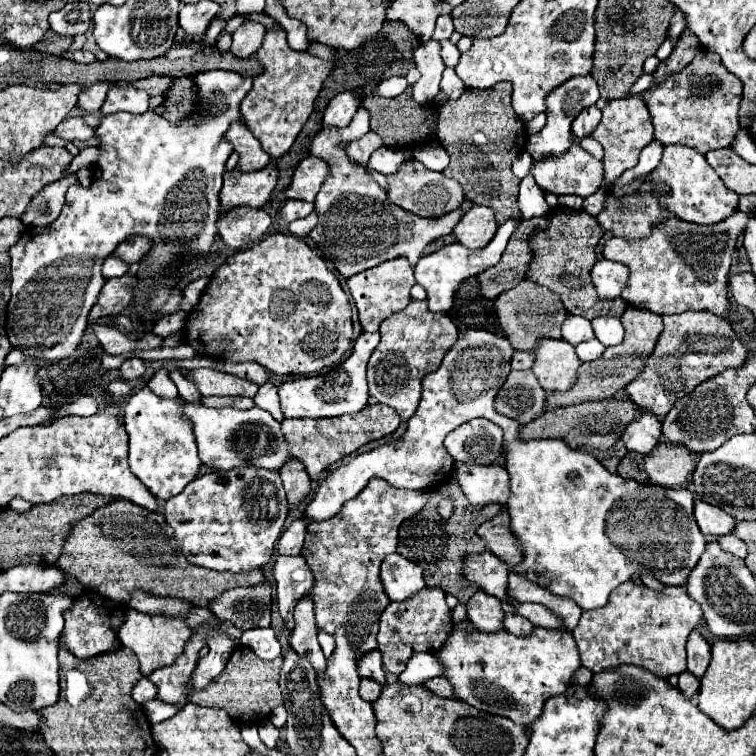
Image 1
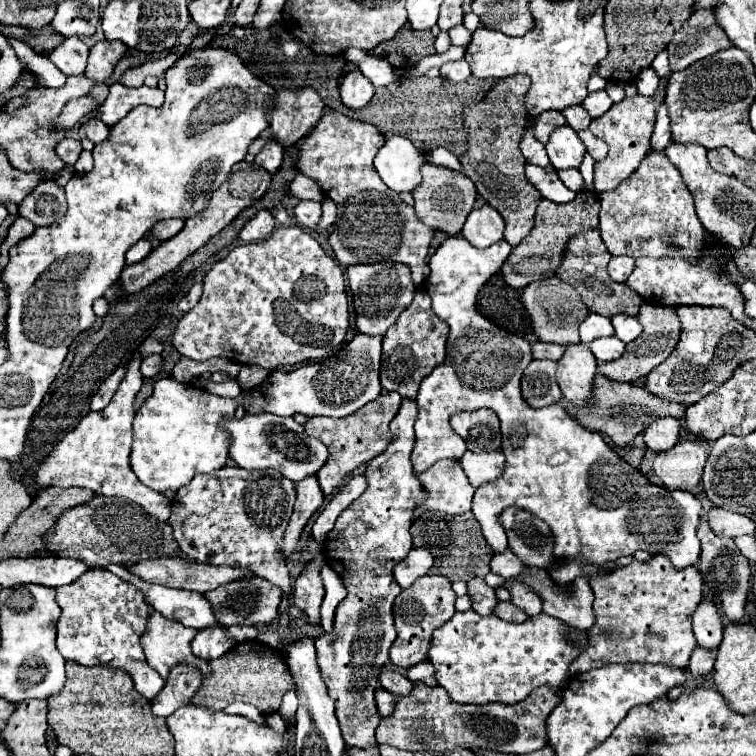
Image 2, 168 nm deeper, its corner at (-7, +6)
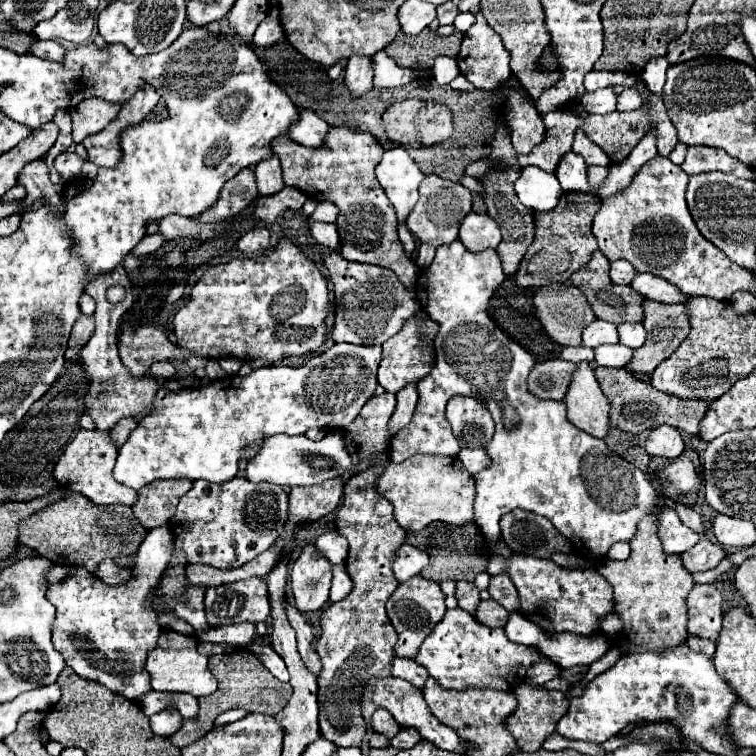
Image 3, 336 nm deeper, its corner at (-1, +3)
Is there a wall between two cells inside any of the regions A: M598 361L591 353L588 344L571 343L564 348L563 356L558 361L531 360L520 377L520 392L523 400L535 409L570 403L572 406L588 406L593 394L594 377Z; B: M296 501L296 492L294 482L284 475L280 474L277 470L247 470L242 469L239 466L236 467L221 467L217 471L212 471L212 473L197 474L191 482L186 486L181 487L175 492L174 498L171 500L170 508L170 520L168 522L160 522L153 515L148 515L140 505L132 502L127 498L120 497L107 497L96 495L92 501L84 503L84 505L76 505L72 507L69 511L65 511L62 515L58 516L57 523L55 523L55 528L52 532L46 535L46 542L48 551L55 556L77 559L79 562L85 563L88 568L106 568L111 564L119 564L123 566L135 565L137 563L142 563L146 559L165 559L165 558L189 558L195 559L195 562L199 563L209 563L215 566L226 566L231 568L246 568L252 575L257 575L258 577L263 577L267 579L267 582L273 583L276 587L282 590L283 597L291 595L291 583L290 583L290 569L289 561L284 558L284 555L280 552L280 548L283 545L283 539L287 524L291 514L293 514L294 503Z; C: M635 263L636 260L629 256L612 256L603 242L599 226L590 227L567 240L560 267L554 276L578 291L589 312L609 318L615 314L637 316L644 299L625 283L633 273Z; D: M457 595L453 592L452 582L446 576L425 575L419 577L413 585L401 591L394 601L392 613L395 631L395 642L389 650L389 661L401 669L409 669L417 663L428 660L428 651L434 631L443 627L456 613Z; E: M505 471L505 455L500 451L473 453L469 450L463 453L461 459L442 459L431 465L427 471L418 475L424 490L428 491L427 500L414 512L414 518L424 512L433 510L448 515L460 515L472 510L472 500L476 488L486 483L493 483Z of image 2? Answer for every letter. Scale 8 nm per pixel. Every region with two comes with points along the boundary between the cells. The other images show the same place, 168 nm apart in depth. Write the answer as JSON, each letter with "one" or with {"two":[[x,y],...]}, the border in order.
{"A":{"two":[[556,361],[554,378],[560,388],[563,400]]},"B":{"two":[[169,521],[172,537],[185,556]]},"C":{"two":[[612,256],[606,265],[608,276],[612,280],[624,283]]},"D":"one","E":{"two":[[459,460],[458,463],[466,474],[466,479],[475,488]]}}

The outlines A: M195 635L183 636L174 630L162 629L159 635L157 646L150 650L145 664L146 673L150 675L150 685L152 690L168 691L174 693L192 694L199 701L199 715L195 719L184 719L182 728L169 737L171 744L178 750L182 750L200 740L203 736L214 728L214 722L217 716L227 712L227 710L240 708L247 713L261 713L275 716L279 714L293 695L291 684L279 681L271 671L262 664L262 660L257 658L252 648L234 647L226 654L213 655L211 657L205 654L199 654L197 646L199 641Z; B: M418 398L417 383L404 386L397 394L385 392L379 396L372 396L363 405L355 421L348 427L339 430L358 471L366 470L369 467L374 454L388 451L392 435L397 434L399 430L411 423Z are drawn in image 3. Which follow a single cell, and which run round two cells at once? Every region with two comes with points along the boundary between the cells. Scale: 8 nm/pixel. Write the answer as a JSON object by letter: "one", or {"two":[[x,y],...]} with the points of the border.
{"A":{"two":[[208,657],[207,667],[216,679],[217,687],[208,695],[198,699]]},"B":{"two":[[396,394],[396,403],[387,423],[388,432],[391,435]]}}

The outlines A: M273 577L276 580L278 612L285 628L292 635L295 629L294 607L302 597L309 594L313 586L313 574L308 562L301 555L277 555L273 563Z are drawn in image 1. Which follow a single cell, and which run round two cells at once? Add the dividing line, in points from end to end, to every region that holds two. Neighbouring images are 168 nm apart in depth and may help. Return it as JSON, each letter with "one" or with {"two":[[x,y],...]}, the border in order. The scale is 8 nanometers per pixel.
{"A":"one"}

